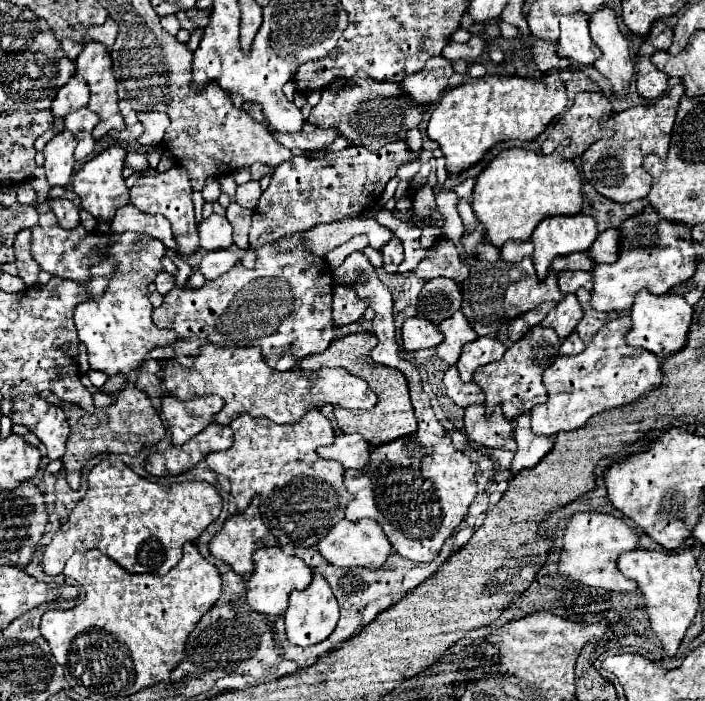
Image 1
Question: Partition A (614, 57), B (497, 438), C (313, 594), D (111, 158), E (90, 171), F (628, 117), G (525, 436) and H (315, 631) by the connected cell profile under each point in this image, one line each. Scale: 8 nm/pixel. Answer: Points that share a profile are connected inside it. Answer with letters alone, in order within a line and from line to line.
A
B
C H
D E
F
G

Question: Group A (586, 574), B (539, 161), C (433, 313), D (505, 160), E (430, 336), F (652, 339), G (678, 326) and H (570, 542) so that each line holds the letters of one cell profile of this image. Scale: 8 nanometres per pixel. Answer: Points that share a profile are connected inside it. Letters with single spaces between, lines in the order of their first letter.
A H
B D
C
E
F G

